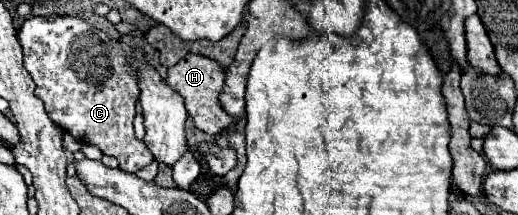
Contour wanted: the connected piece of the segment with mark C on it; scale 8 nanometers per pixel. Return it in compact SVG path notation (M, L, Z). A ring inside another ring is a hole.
M76 16L26 18L18 42L24 50L26 70L36 82L36 96L60 128L84 144L98 146L102 154L118 158L120 168L126 172L136 172L154 160L146 144L134 136L132 124L140 88L136 70L130 64L132 48L128 44L110 38Z

